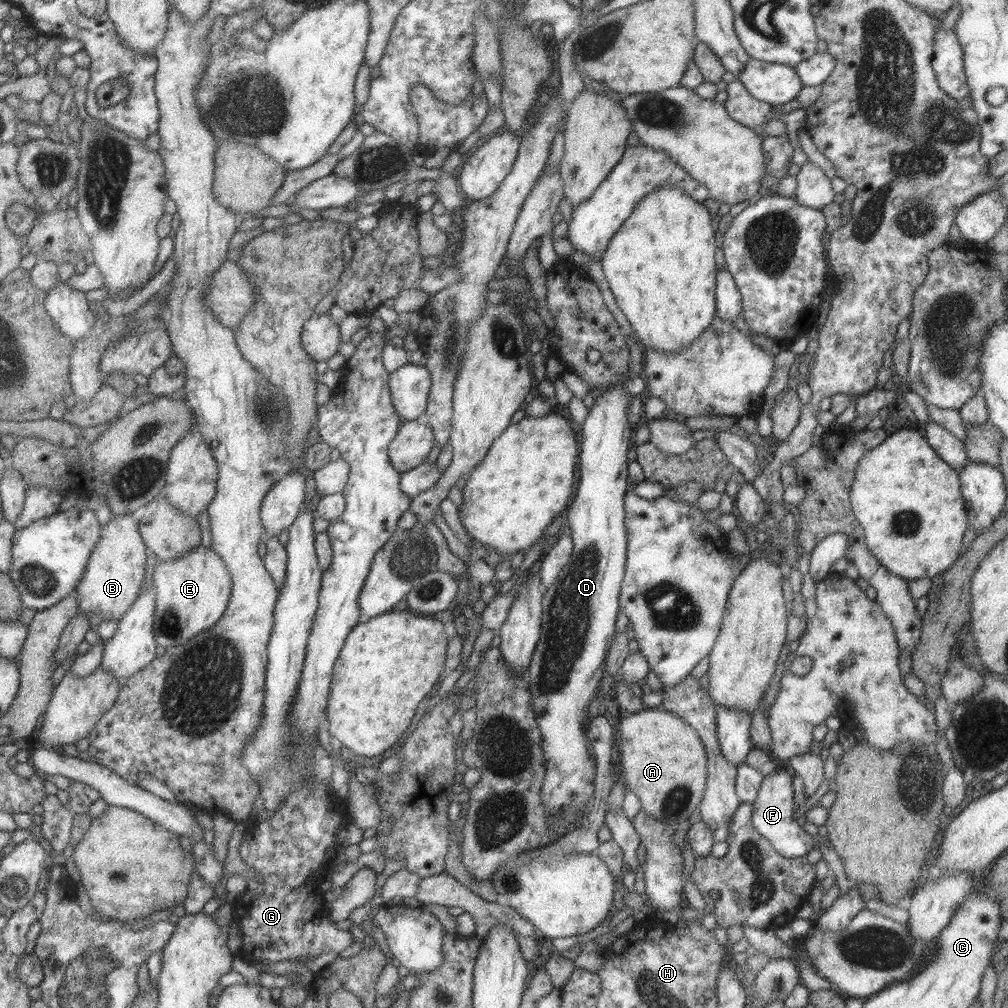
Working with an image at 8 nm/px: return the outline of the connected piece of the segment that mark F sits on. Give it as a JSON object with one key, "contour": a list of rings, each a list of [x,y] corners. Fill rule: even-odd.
{"contour":[[[781,767],[764,776],[757,796],[751,803],[752,811],[750,814],[753,828],[785,858],[805,857],[807,852],[813,848],[814,841],[801,826],[797,825],[793,817],[795,805],[793,804],[793,789],[791,787],[792,777]]]}

